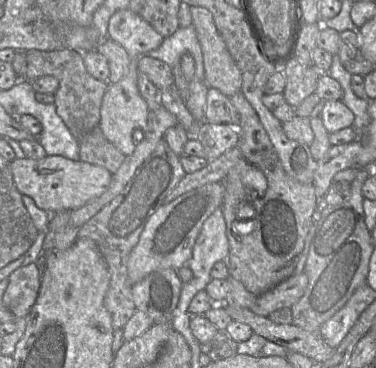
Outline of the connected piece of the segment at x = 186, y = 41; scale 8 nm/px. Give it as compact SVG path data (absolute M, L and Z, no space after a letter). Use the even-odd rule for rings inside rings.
M193 25L179 27L171 36L164 38L159 48L142 56L156 58L173 67L180 63L185 53L191 54L195 62L193 79L205 81L202 50Z

